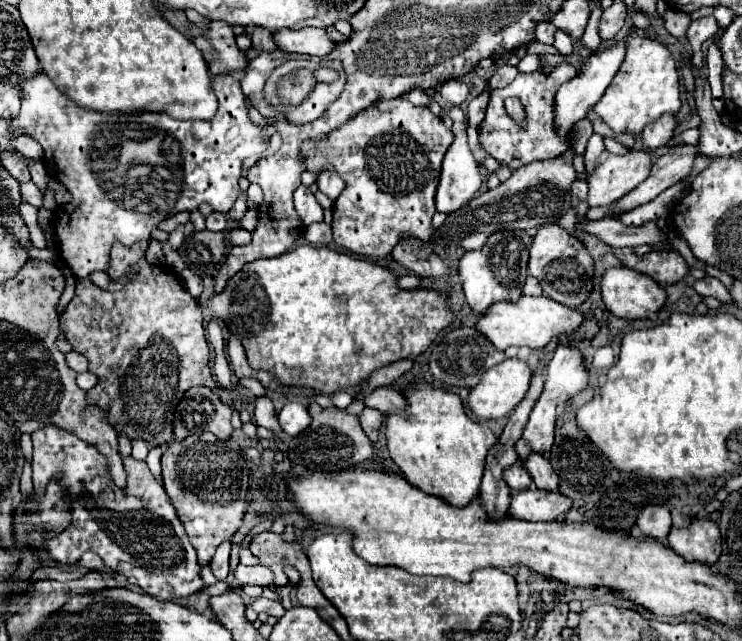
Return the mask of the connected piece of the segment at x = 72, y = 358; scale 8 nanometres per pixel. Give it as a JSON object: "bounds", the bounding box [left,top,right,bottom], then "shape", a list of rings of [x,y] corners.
{"bounds":[66,352,88,372],"shape":[[[68,352],[66,354],[66,364],[76,372],[86,372],[88,370],[86,358],[82,358],[82,354],[78,354],[78,352]]]}

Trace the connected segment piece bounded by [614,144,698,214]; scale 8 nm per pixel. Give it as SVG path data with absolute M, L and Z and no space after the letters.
M682 144L682 146L676 146L676 152L670 150L664 156L660 156L652 166L650 176L638 188L634 188L632 194L626 194L624 198L620 198L614 204L616 214L628 212L628 210L632 210L636 206L642 206L646 202L654 200L666 188L682 182L686 176L690 176L696 154L698 154L696 146Z

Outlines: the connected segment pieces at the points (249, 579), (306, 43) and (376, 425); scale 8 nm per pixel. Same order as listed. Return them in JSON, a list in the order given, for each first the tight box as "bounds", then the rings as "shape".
[{"bounds":[234,564,274,586],"shape":[[[240,564],[236,568],[234,576],[236,576],[236,580],[238,580],[240,586],[244,586],[244,584],[272,586],[272,580],[274,580],[274,574],[266,566],[262,566],[262,564],[258,564],[258,566],[242,566]]]},{"bounds":[272,28,334,56],"shape":[[[302,28],[302,30],[276,30],[272,32],[274,44],[282,52],[310,54],[310,56],[326,56],[334,48],[334,42],[328,38],[324,28]]]},{"bounds":[360,408,382,442],"shape":[[[364,408],[360,414],[360,424],[366,432],[366,436],[376,442],[378,440],[378,432],[380,432],[380,424],[382,424],[382,412],[374,410],[374,408]]]}]

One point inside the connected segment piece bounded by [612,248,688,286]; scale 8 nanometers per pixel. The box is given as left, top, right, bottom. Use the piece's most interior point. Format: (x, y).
(666, 268)

